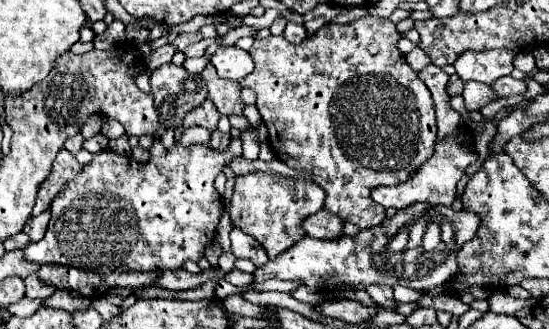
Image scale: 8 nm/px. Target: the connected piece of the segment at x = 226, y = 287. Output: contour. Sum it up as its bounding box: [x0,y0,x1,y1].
[215,280,242,301]

